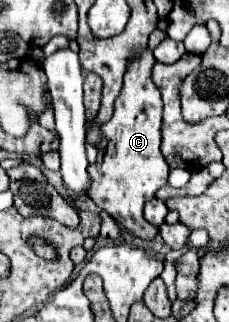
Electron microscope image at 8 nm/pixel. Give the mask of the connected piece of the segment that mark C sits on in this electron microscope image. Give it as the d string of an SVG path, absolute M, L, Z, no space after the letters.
M147 48L139 58L133 58L127 64L127 74L123 78L123 90L115 100L113 118L101 126L101 142L97 144L99 162L95 170L89 170L93 180L89 196L103 208L119 226L129 234L153 240L159 232L157 226L149 224L143 218L143 204L155 196L159 188L167 184L169 164L161 154L161 94L151 80L151 70L155 64L153 52Z

